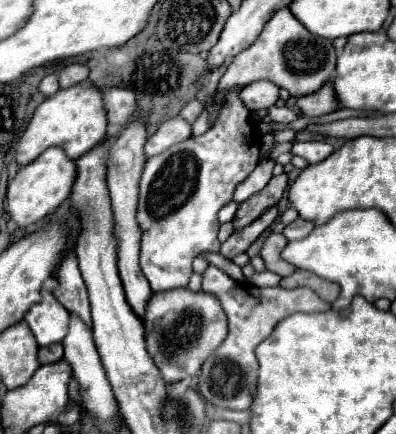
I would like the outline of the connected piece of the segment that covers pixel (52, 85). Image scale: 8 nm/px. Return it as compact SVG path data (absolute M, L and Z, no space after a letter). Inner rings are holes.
M49 74L49 76L45 76L45 78L41 80L41 84L39 84L39 92L41 92L41 94L45 94L45 96L55 94L57 90L59 90L57 74Z

